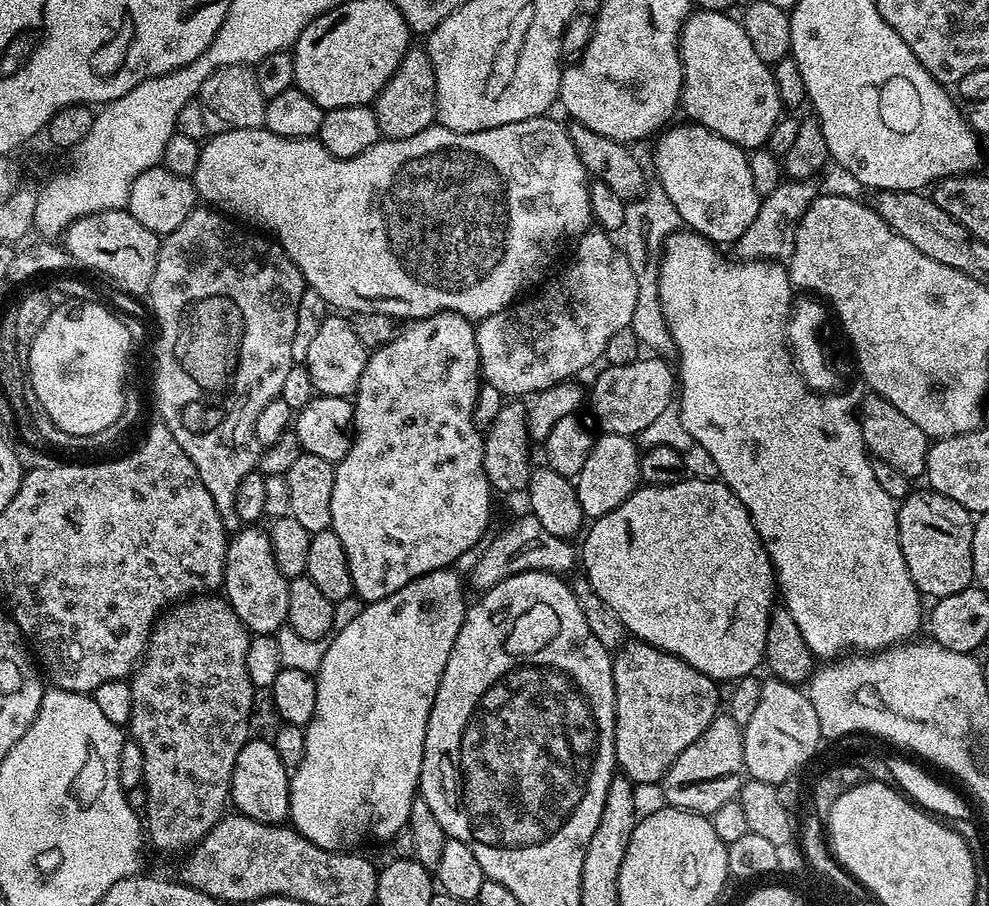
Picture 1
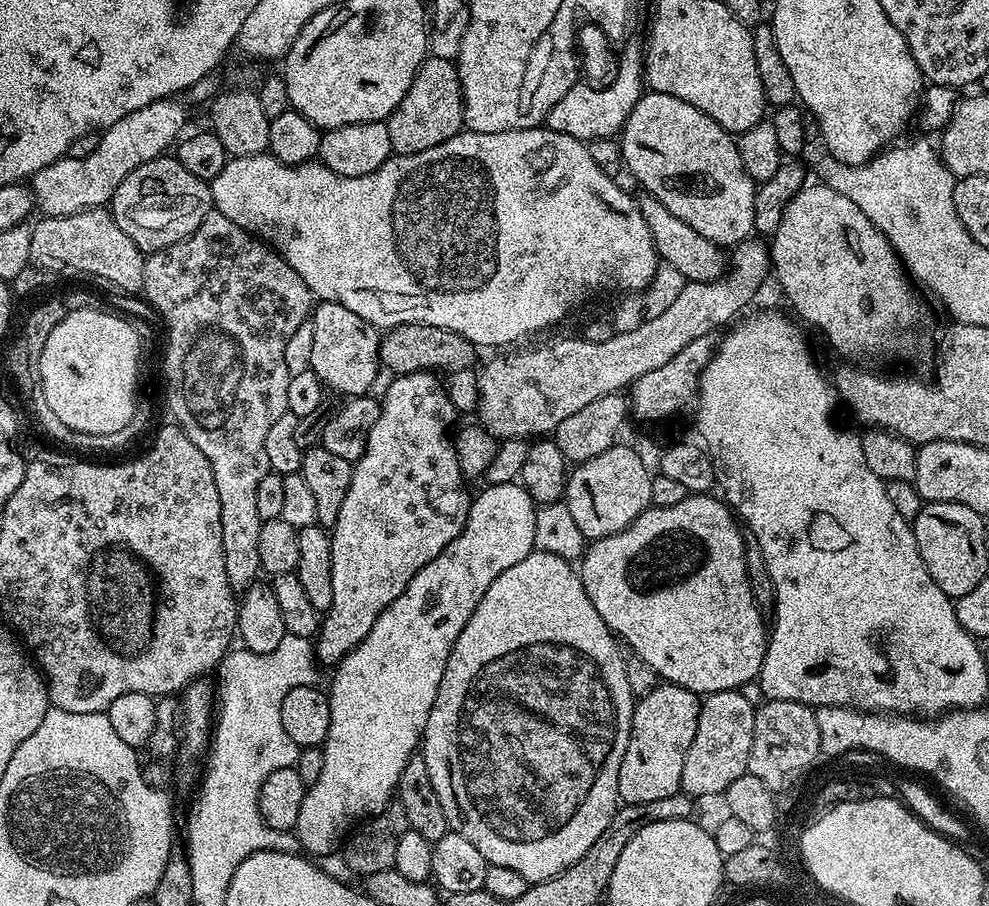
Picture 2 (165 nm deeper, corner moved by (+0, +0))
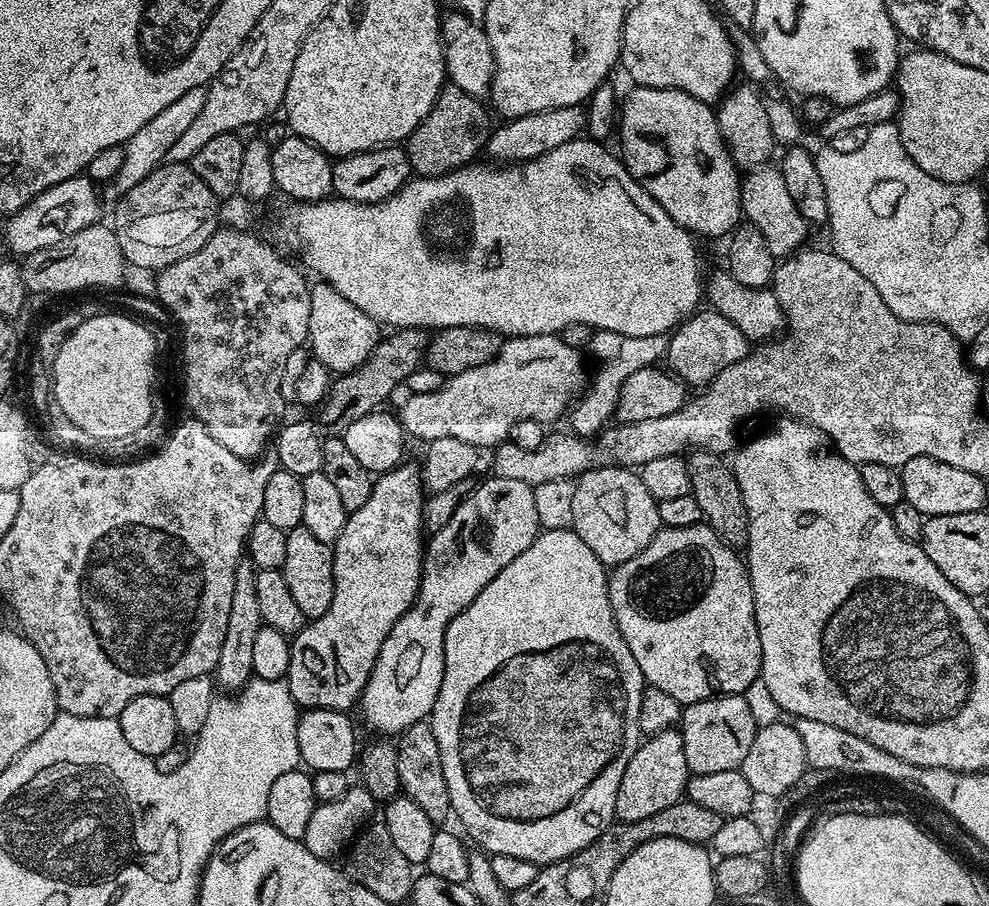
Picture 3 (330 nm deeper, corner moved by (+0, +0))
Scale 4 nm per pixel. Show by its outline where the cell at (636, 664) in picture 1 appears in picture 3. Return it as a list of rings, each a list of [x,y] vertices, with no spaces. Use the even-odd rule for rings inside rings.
[[[679,730],[659,732],[641,739],[636,753],[626,762],[626,774],[618,786],[616,799],[617,821],[639,822],[641,818],[650,818],[666,806],[674,806],[685,795],[690,773],[686,766],[686,750],[682,746],[682,734]]]

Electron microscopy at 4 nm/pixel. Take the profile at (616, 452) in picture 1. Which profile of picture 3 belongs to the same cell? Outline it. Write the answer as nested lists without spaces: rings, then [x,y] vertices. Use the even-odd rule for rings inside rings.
[[[609,466],[607,468],[591,468],[589,472],[583,472],[575,481],[572,489],[572,526],[571,531],[578,534],[578,538],[582,538],[582,542],[586,542],[586,546],[590,546],[590,550],[594,550],[594,554],[605,566],[615,566],[626,562],[630,558],[634,558],[634,554],[642,554],[642,550],[646,550],[646,546],[650,546],[650,542],[654,538],[654,534],[659,532],[662,525],[660,523],[660,515],[658,514],[658,502],[650,494],[650,490],[646,490],[646,486],[642,482],[642,478],[633,469],[623,466]]]

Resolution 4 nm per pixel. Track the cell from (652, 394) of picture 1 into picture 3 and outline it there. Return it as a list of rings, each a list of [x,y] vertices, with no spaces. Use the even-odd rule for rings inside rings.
[[[714,310],[704,311],[689,316],[668,336],[667,367],[689,386],[707,386],[723,368],[738,362],[750,350],[750,341],[734,322],[730,322],[730,318]]]

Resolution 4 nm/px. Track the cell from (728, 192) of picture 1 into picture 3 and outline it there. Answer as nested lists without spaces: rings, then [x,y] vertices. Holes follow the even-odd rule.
[[[641,88],[631,89],[628,97],[623,97],[622,107],[618,112],[619,155],[624,162],[624,168],[645,188],[688,232],[697,238],[703,236],[724,236],[736,231],[742,220],[740,207],[741,173],[732,161],[732,155],[724,144],[720,127],[716,121],[713,105],[704,104],[698,98],[673,88]]]

